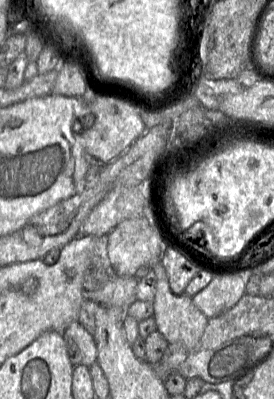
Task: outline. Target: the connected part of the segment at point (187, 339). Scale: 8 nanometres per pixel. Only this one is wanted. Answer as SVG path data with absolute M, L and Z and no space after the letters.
M161 264L151 267L157 278L156 293L153 300L157 330L170 343L182 343L188 351L193 350L200 341L208 318L196 307L192 297L175 295L169 286L167 273Z

